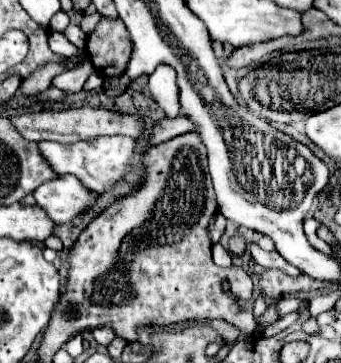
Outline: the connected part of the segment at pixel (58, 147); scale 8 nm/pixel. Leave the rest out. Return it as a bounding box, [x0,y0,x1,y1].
[39,135,135,195]

